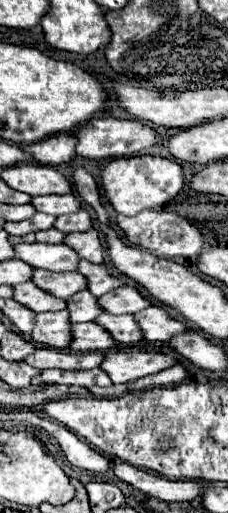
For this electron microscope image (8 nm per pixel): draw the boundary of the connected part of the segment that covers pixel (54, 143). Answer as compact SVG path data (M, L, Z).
M55 134L41 142L25 144L23 150L27 150L27 154L31 154L31 158L37 160L39 164L57 166L71 162L71 156L75 154L75 144L77 140L71 138L71 134Z

